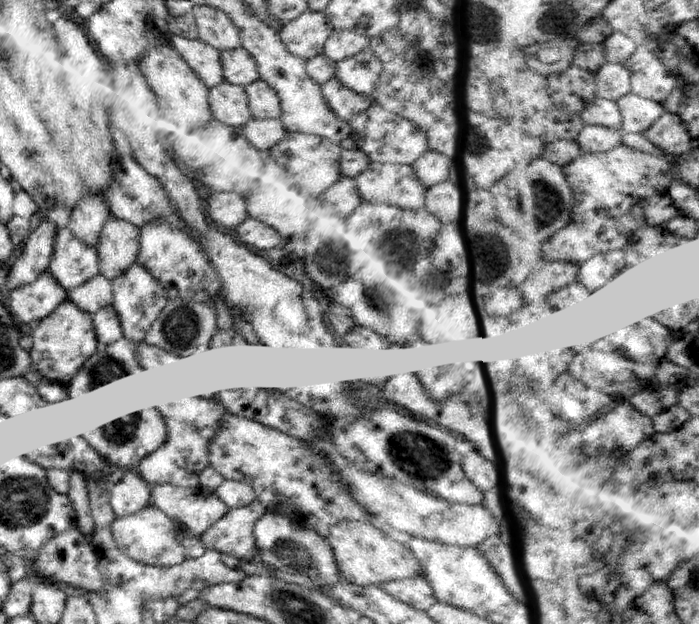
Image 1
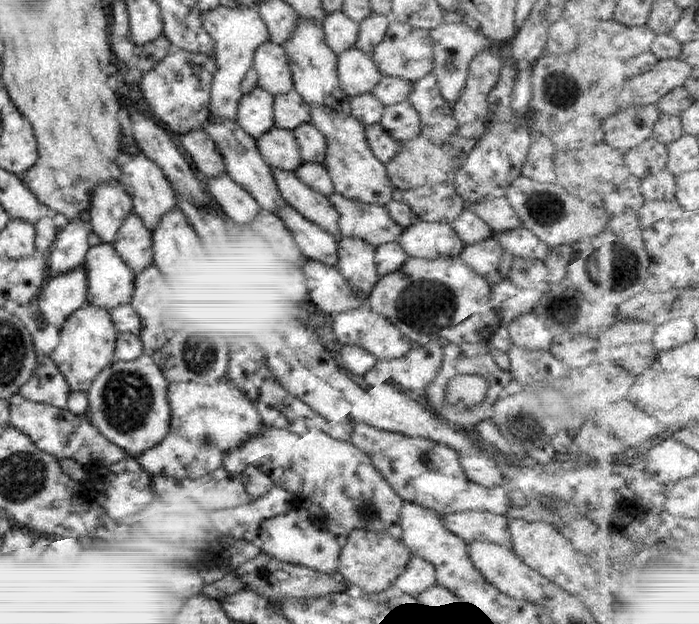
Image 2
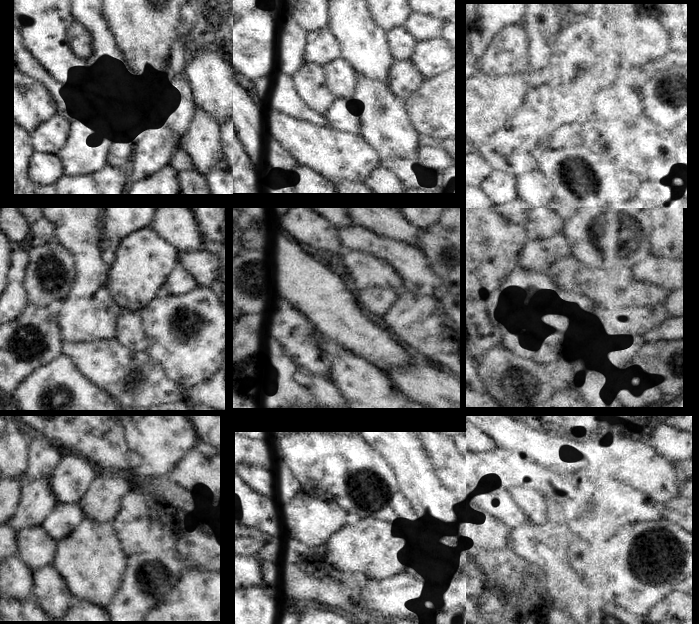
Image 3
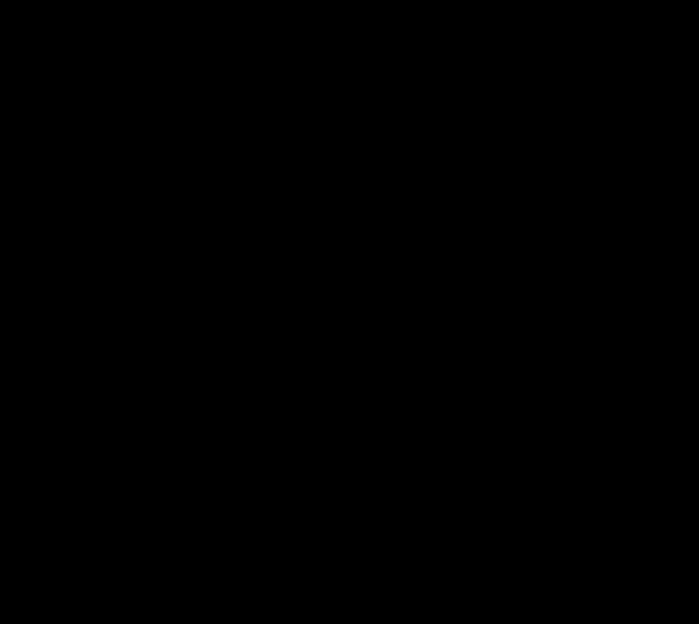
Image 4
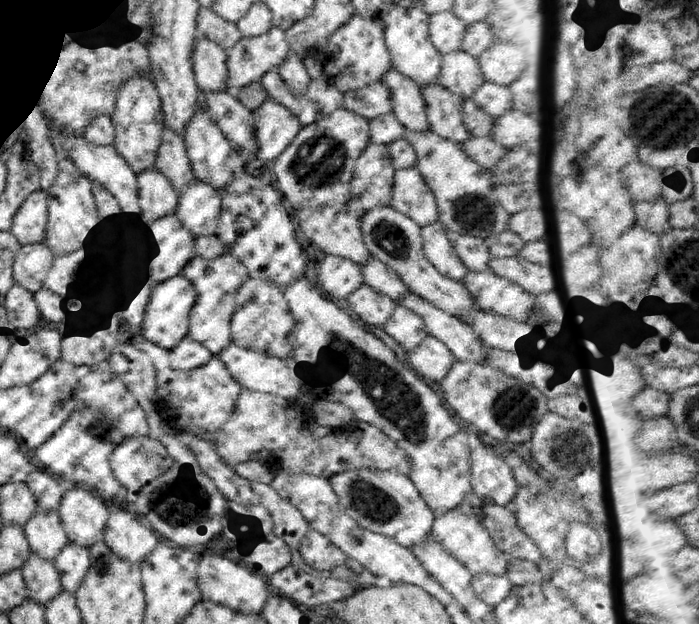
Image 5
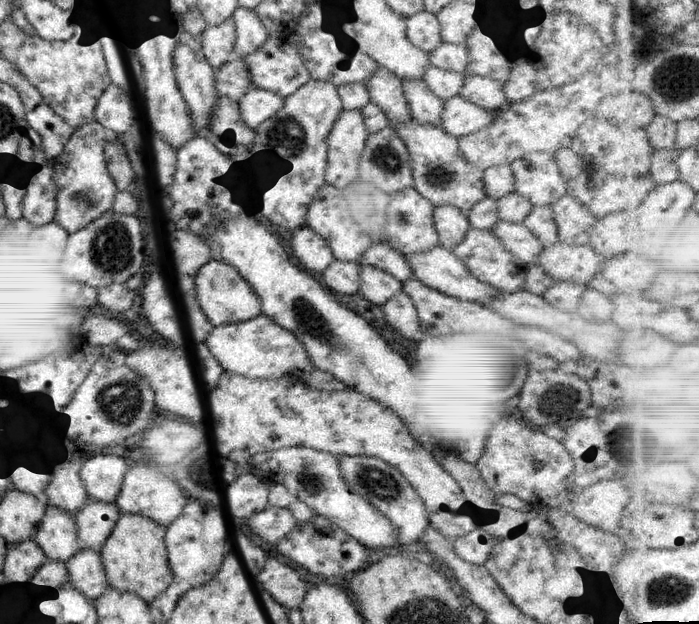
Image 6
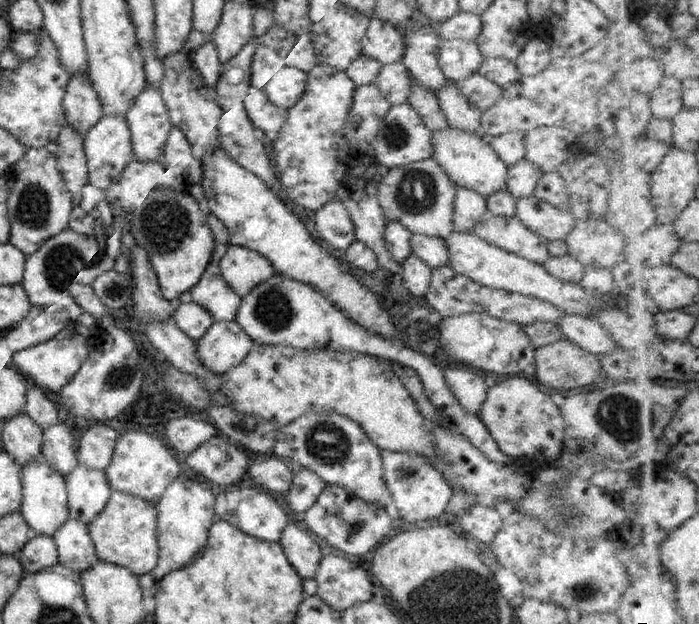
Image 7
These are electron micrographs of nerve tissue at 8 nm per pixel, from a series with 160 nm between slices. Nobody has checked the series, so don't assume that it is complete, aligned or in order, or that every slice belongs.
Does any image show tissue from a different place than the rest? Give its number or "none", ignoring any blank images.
none

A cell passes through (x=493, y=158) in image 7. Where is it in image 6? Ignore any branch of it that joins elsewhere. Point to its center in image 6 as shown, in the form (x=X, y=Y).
(x=440, y=174)

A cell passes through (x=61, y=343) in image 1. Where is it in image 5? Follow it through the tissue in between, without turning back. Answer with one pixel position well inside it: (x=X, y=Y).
(x=165, y=320)

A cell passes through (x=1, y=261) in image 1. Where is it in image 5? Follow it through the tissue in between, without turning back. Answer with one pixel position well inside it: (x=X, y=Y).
(x=71, y=216)

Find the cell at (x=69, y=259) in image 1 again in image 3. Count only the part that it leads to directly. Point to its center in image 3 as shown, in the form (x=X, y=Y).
(x=173, y=220)

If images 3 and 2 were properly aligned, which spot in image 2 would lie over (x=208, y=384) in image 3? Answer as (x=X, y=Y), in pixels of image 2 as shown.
(x=162, y=448)

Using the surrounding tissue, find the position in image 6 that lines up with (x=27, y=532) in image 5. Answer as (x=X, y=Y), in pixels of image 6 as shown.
(x=47, y=517)

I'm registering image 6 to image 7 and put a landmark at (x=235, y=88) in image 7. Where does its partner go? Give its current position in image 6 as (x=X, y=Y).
(x=251, y=84)

